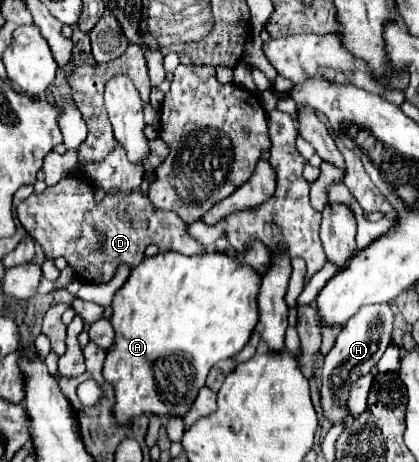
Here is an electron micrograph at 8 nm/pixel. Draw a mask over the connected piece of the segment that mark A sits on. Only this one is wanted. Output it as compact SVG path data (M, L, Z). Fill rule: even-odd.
M215 250L201 256L165 252L145 258L135 266L127 282L113 296L111 324L115 328L115 342L107 350L103 364L103 378L115 390L115 422L123 426L141 414L185 418L197 392L205 386L211 366L219 360L237 356L247 344L257 324L259 286L261 276L251 266Z

